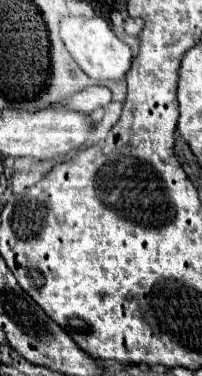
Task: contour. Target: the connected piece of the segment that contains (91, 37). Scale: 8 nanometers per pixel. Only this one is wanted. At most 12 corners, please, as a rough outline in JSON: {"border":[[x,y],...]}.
{"border":[[64,18],[60,36],[94,80],[122,80],[128,44],[96,18]]}

